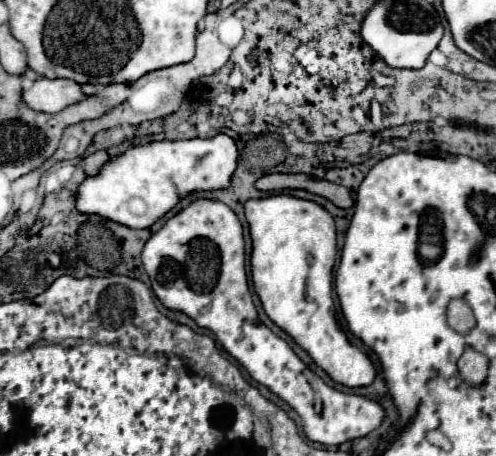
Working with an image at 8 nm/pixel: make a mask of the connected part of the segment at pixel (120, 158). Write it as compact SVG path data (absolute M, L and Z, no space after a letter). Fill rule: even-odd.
M219 133L209 139L153 141L129 147L125 153L109 157L99 175L87 177L75 197L79 213L95 213L115 223L145 229L163 217L181 197L191 191L213 191L229 187L229 179L237 167L235 141Z

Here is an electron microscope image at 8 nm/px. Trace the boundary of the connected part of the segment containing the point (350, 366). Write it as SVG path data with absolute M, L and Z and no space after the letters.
M273 195L245 203L245 219L251 229L251 279L267 317L281 327L309 357L335 381L347 387L373 383L371 359L347 341L333 315L331 279L337 255L333 217L317 203Z

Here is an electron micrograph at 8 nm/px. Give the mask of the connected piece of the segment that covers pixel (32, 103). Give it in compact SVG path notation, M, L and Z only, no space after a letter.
M37 79L31 87L23 89L21 101L41 113L57 113L71 103L77 103L85 97L81 85L69 79Z

